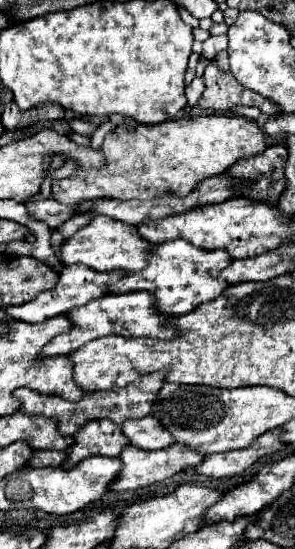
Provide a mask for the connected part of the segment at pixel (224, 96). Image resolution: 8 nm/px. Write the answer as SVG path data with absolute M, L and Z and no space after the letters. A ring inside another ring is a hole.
M211 61L211 65L205 69L203 79L205 79L205 93L201 95L201 101L199 101L203 109L231 111L233 107L255 105L265 115L279 113L279 107L275 107L275 103L267 101L259 93L245 89L241 83L235 81L231 73L223 73L221 69L217 69L215 61Z

